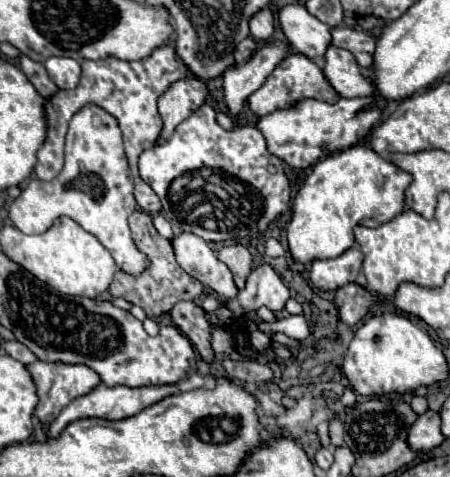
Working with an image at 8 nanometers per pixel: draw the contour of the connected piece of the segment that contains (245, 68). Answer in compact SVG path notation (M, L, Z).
M274 42L258 50L246 64L238 64L224 72L224 98L232 116L238 116L242 112L248 96L266 82L286 52L288 48L282 42Z

